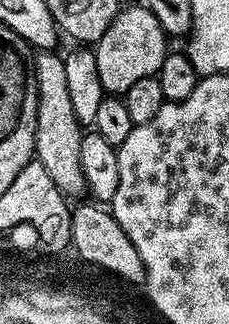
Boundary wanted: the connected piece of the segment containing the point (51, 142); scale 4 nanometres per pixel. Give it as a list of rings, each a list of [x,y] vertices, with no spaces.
[[[42,51],[33,58],[32,76],[38,87],[38,114],[36,115],[36,143],[34,155],[52,175],[52,183],[68,197],[82,195],[86,190],[86,180],[80,167],[80,145],[84,136],[82,126],[75,117],[72,99],[69,98],[68,79],[64,72],[62,57],[54,51]]]

